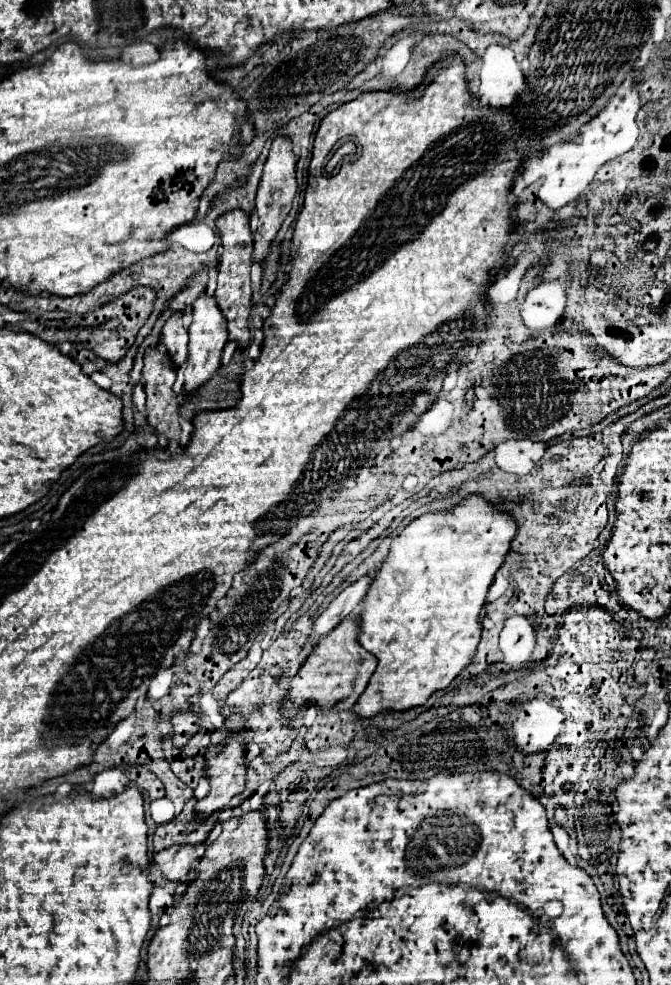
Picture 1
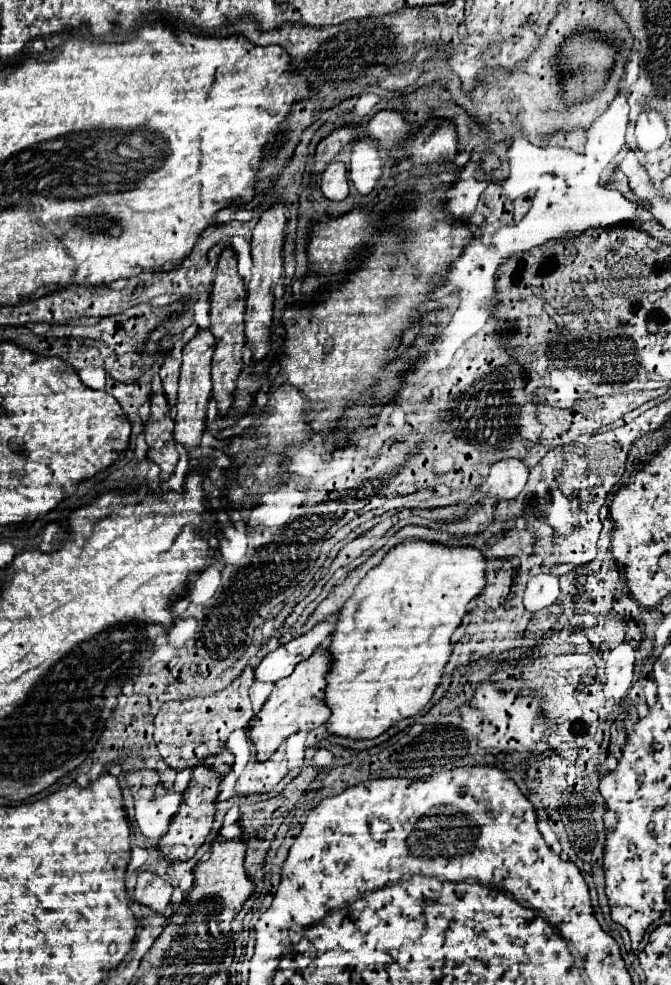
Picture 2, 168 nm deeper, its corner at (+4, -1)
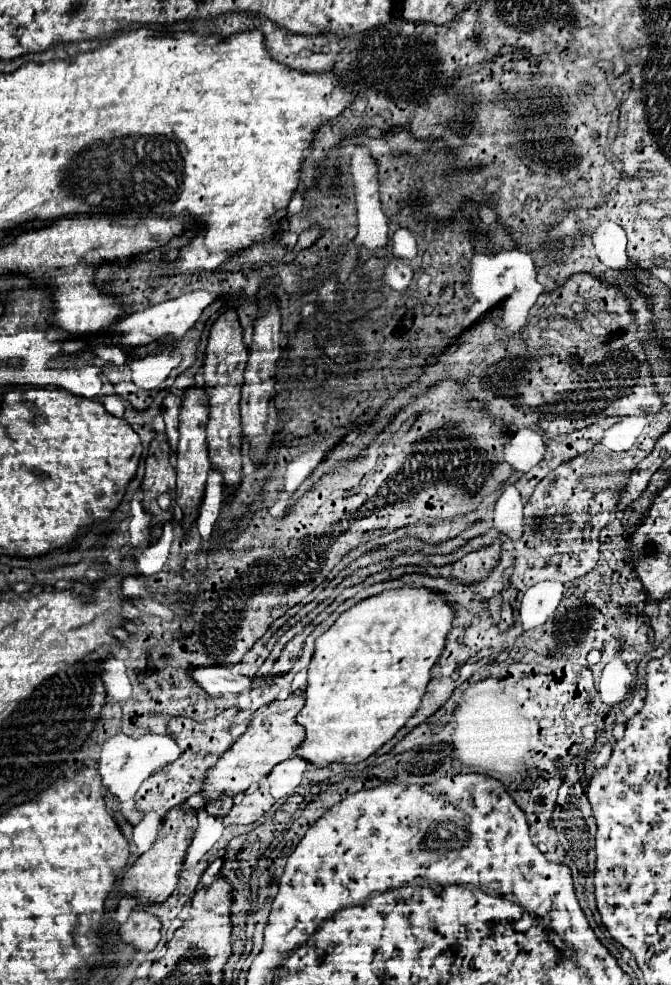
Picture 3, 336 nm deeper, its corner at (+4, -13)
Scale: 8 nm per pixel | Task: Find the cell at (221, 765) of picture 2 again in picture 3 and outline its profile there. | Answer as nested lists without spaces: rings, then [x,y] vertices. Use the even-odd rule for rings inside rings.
[[[220,796],[218,802],[206,806],[206,812],[212,814],[212,816],[218,816],[218,818],[224,818],[232,808],[232,798],[230,796]]]

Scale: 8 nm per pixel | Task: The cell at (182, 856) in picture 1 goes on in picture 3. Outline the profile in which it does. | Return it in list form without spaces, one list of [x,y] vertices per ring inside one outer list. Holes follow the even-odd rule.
[[[146,910],[130,912],[128,920],[118,928],[122,942],[140,952],[150,952],[160,940],[160,922]]]

